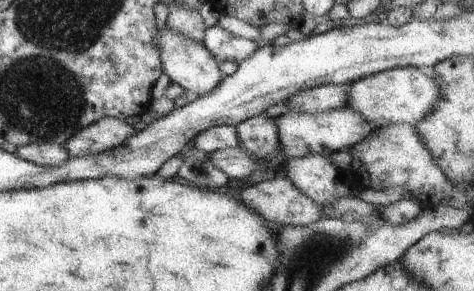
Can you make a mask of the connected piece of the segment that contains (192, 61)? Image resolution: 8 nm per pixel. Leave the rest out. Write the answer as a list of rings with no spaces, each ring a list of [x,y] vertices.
[[[168,25],[157,29],[154,33],[154,42],[159,50],[159,57],[163,64],[163,72],[170,82],[176,82],[184,88],[185,92],[192,92],[202,96],[208,94],[223,79],[218,66],[218,60],[207,49],[203,42],[188,38],[181,32],[172,30]]]

